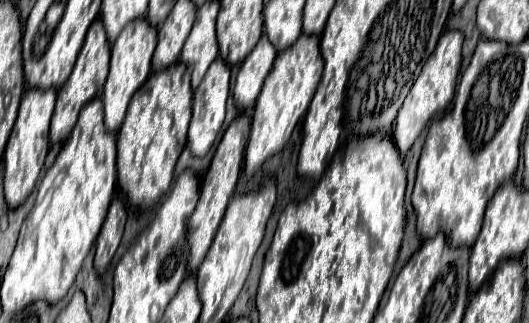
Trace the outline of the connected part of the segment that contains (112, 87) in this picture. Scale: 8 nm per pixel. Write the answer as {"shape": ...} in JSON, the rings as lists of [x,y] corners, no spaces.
{"shape":[[[138,18],[134,22],[130,22],[118,36],[118,40],[112,46],[112,60],[110,60],[110,74],[104,86],[104,122],[106,122],[106,130],[116,134],[124,122],[126,110],[128,110],[128,102],[134,96],[134,92],[146,82],[148,74],[150,74],[150,62],[152,62],[152,54],[156,48],[156,28],[152,28],[148,24],[146,18]]]}

